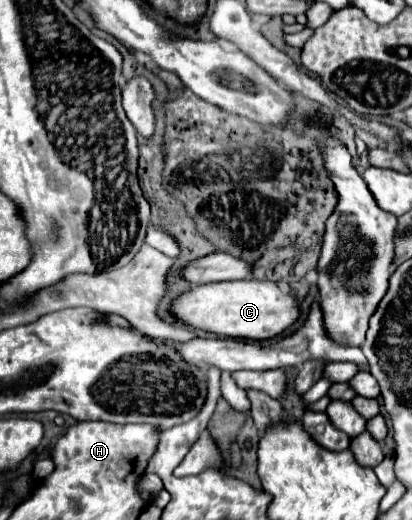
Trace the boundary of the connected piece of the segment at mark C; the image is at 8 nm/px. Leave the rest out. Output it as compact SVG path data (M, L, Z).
M228 280L192 286L172 302L168 312L176 320L184 322L194 330L212 332L224 338L246 338L246 340L274 338L282 330L292 326L300 314L294 296L284 294L276 286L276 282L258 282L258 280Z

